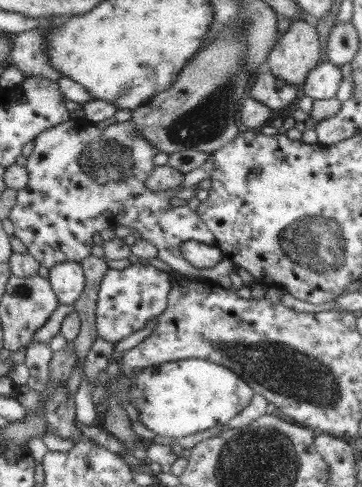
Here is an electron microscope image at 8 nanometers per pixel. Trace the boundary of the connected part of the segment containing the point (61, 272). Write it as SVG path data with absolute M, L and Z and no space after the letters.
M77 262L57 263L49 268L47 278L60 304L73 305L86 282L82 267Z

